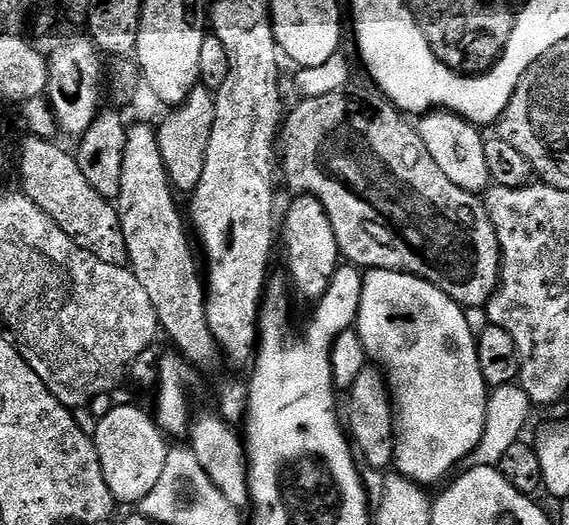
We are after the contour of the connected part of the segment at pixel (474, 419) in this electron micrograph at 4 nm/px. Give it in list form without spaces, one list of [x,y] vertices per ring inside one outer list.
[[[377,268],[367,269],[363,278],[355,330],[343,332],[332,347],[332,381],[341,393],[351,393],[358,374],[366,370],[364,348],[368,351],[371,363],[388,381],[394,424],[404,428],[393,432],[395,469],[408,480],[429,486],[473,451],[486,426],[490,389],[478,366],[474,328],[472,332],[465,309],[422,278]]]

